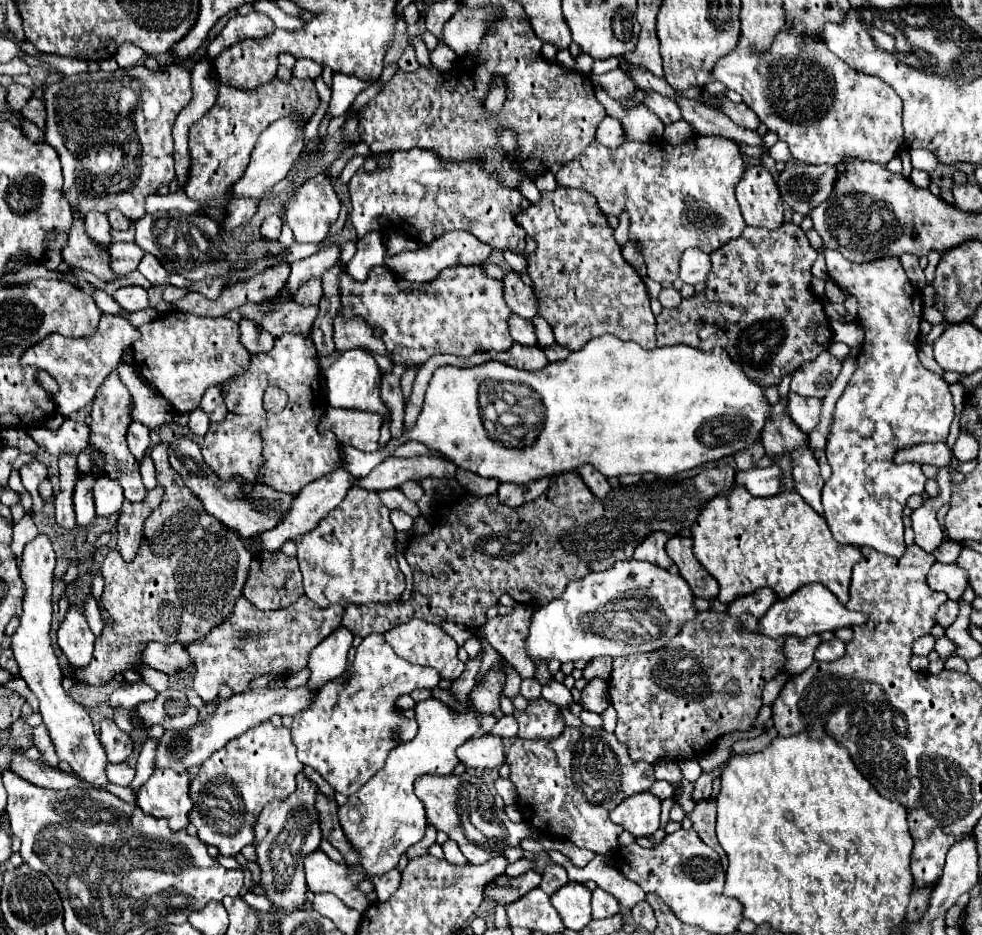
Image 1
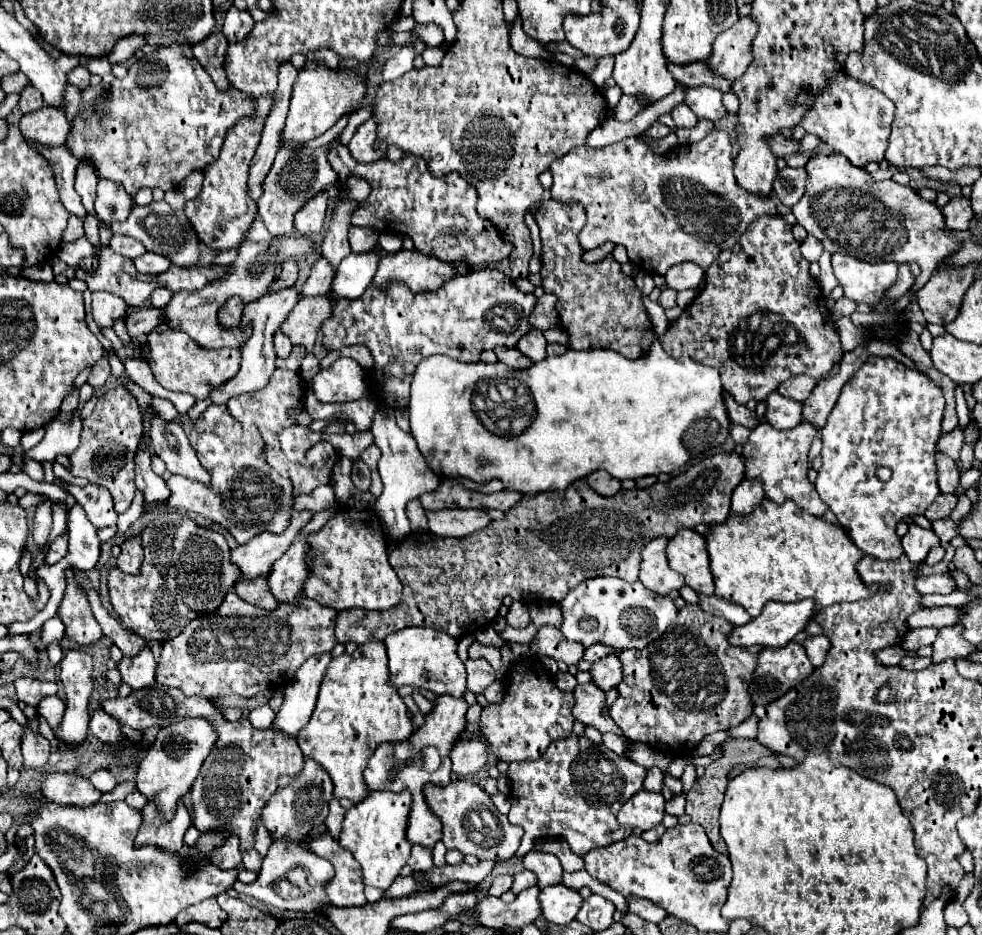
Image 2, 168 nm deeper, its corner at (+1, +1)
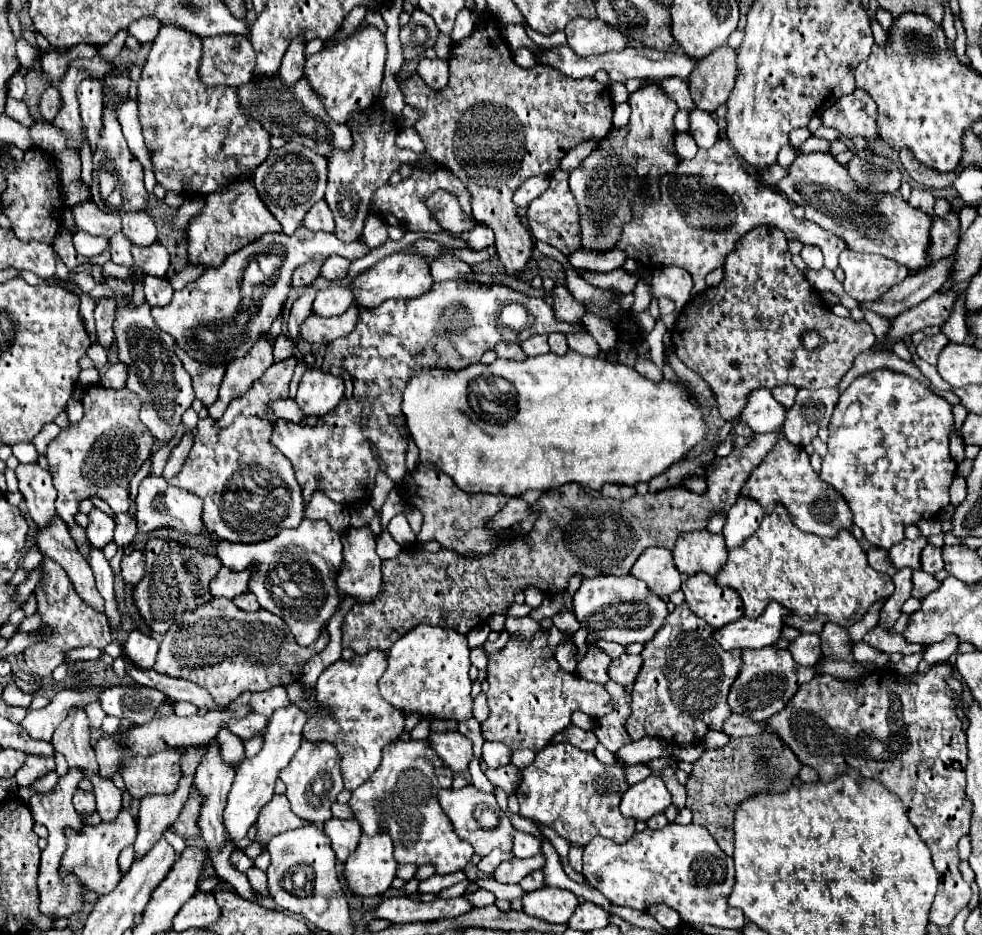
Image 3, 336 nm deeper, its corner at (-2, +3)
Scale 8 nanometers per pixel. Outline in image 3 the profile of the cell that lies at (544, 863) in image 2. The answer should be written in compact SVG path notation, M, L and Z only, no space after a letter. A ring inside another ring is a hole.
M516 831L514 833L514 855L520 859L542 855L542 843L534 835Z

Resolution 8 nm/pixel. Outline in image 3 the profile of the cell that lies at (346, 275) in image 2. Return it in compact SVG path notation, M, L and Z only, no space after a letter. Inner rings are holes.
M338 285L338 287L326 287L320 289L312 311L320 317L334 317L334 315L342 315L348 307L352 307L352 285Z

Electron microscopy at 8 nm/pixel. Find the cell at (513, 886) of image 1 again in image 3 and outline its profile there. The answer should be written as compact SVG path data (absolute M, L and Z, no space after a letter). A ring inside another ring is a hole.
M536 869L536 871L528 873L528 875L520 881L520 887L526 889L526 891L536 891L536 889L540 889L542 885L544 885L544 873L542 873L542 869Z

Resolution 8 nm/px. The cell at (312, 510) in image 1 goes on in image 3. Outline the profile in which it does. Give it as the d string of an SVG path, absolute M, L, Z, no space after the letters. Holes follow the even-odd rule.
M226 567L220 569L216 579L210 583L210 593L214 597L228 597L234 599L248 591L248 579L252 577L250 571L228 571Z

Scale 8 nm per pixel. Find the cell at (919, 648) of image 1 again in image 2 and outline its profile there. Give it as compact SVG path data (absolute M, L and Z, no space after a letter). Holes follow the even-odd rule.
M891 645L891 647L885 647L885 649L879 649L875 653L877 661L881 665L897 665L903 657L905 657L905 651L899 647L899 645Z

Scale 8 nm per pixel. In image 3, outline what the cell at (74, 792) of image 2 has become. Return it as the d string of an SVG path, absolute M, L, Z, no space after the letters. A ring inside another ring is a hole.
M78 789L72 797L72 803L74 803L74 809L78 813L88 813L88 811L94 811L96 809L96 801L94 801L94 795L88 793L88 791L82 791Z

